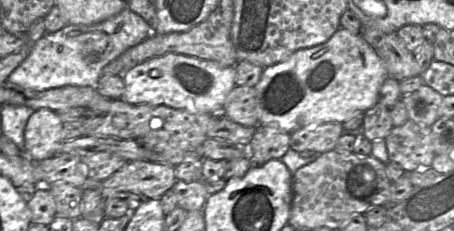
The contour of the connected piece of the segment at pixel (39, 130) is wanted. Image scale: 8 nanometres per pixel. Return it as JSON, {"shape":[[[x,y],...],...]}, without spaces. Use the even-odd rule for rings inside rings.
{"shape":[[[47,108],[36,110],[24,130],[24,152],[35,162],[54,156],[62,142],[62,127],[56,112]]]}

